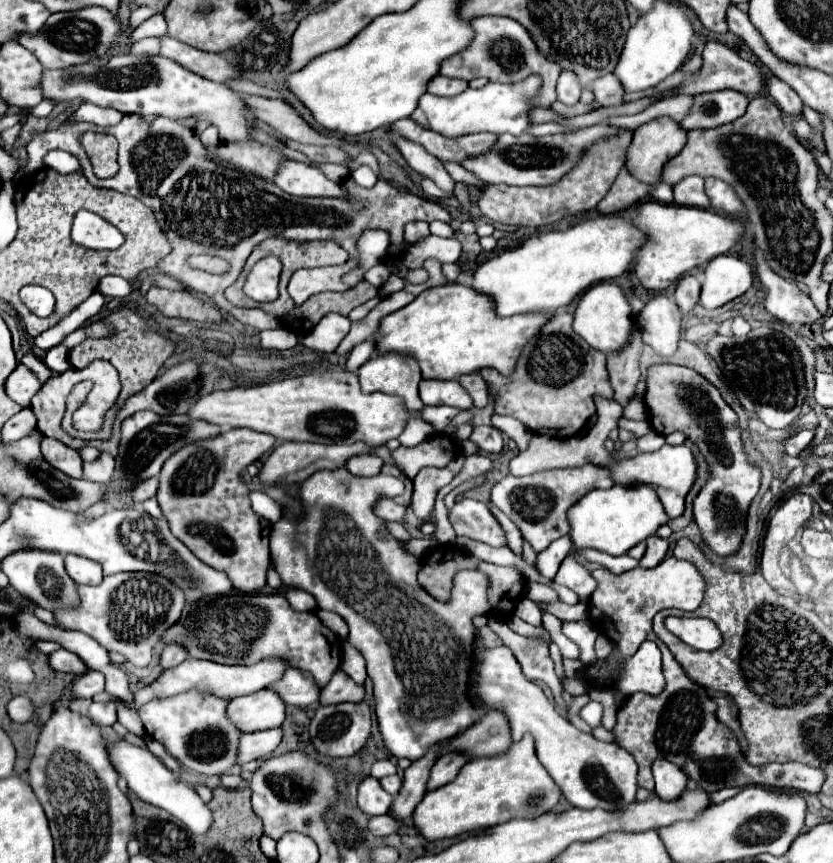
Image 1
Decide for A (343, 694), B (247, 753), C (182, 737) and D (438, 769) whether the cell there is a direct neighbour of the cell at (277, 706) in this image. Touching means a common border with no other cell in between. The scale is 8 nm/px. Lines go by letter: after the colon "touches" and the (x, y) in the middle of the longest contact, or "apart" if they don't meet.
A: apart
B: touches (260, 730)
C: touches (229, 719)
D: apart

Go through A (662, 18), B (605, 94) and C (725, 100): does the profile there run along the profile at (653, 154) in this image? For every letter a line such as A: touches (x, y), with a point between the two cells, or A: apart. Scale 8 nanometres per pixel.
A: apart
B: apart
C: touches (682, 127)

